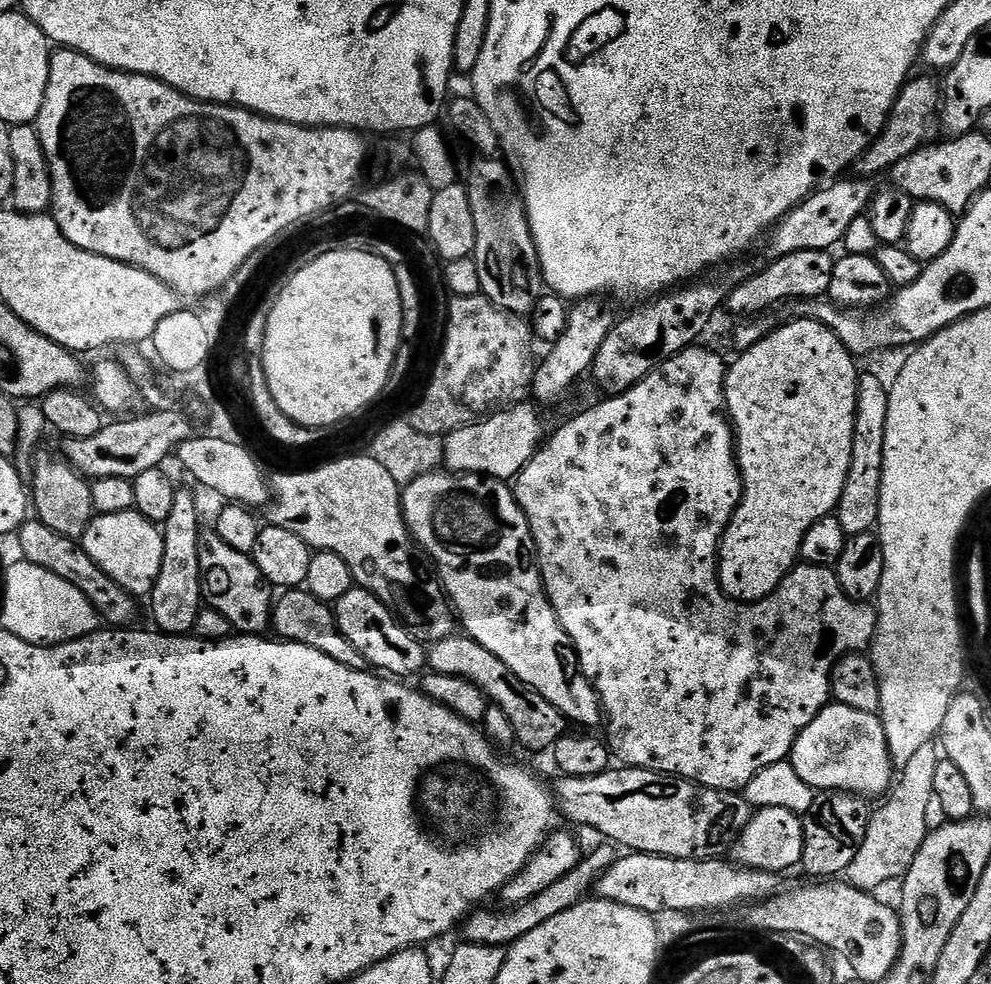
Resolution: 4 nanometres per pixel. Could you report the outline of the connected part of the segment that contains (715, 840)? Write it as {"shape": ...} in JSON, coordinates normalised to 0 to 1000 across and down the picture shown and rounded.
{"shape":[[[618,778],[613,785],[605,785],[602,789],[570,789],[564,790],[561,801],[559,797],[559,812],[561,820],[577,837],[590,837],[593,841],[598,841],[601,846],[606,846],[610,850],[610,855],[633,864],[635,867],[651,866],[661,870],[671,870],[672,872],[684,872],[685,874],[720,874],[738,867],[743,861],[743,853],[753,843],[761,824],[758,817],[753,816],[747,805],[727,805],[723,801],[713,801],[707,797],[701,797],[698,793],[687,793],[684,789],[672,789],[668,785],[657,785],[651,780],[635,780],[633,778]]]}

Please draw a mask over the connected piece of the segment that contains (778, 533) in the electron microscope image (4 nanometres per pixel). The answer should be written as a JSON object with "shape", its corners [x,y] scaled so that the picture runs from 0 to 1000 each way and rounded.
{"shape":[[[799,323],[796,329],[791,329],[767,345],[759,354],[752,354],[746,359],[743,367],[738,367],[735,382],[731,385],[731,399],[735,410],[735,425],[741,436],[741,450],[743,452],[743,470],[747,474],[747,487],[751,489],[751,502],[747,505],[747,512],[743,521],[735,532],[731,546],[727,548],[725,562],[725,584],[731,605],[748,612],[762,612],[771,610],[777,603],[782,602],[784,596],[792,589],[795,582],[804,576],[807,569],[809,547],[813,547],[813,539],[821,535],[830,524],[839,524],[844,519],[844,512],[850,506],[850,498],[854,494],[854,482],[858,478],[860,468],[860,450],[862,449],[862,425],[864,424],[864,397],[868,382],[865,375],[865,363],[850,352],[850,348],[843,339],[823,325],[814,323]]]}

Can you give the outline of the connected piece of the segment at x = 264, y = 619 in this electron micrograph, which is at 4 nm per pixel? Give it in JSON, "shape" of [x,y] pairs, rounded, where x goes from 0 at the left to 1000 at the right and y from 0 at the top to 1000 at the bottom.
{"shape":[[[206,539],[200,547],[200,567],[205,581],[205,609],[209,617],[232,628],[239,643],[252,646],[269,643],[274,632],[276,599],[264,579],[260,579],[253,564],[249,561],[237,561],[234,556],[228,555],[228,551],[220,547],[217,539]]]}

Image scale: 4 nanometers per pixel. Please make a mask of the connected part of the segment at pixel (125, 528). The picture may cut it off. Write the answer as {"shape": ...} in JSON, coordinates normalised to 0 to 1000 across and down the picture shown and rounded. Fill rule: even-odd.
{"shape":[[[139,519],[97,522],[87,535],[83,552],[96,573],[115,587],[123,600],[138,608],[148,607],[159,591],[163,574],[165,543],[162,534],[151,530]]]}

